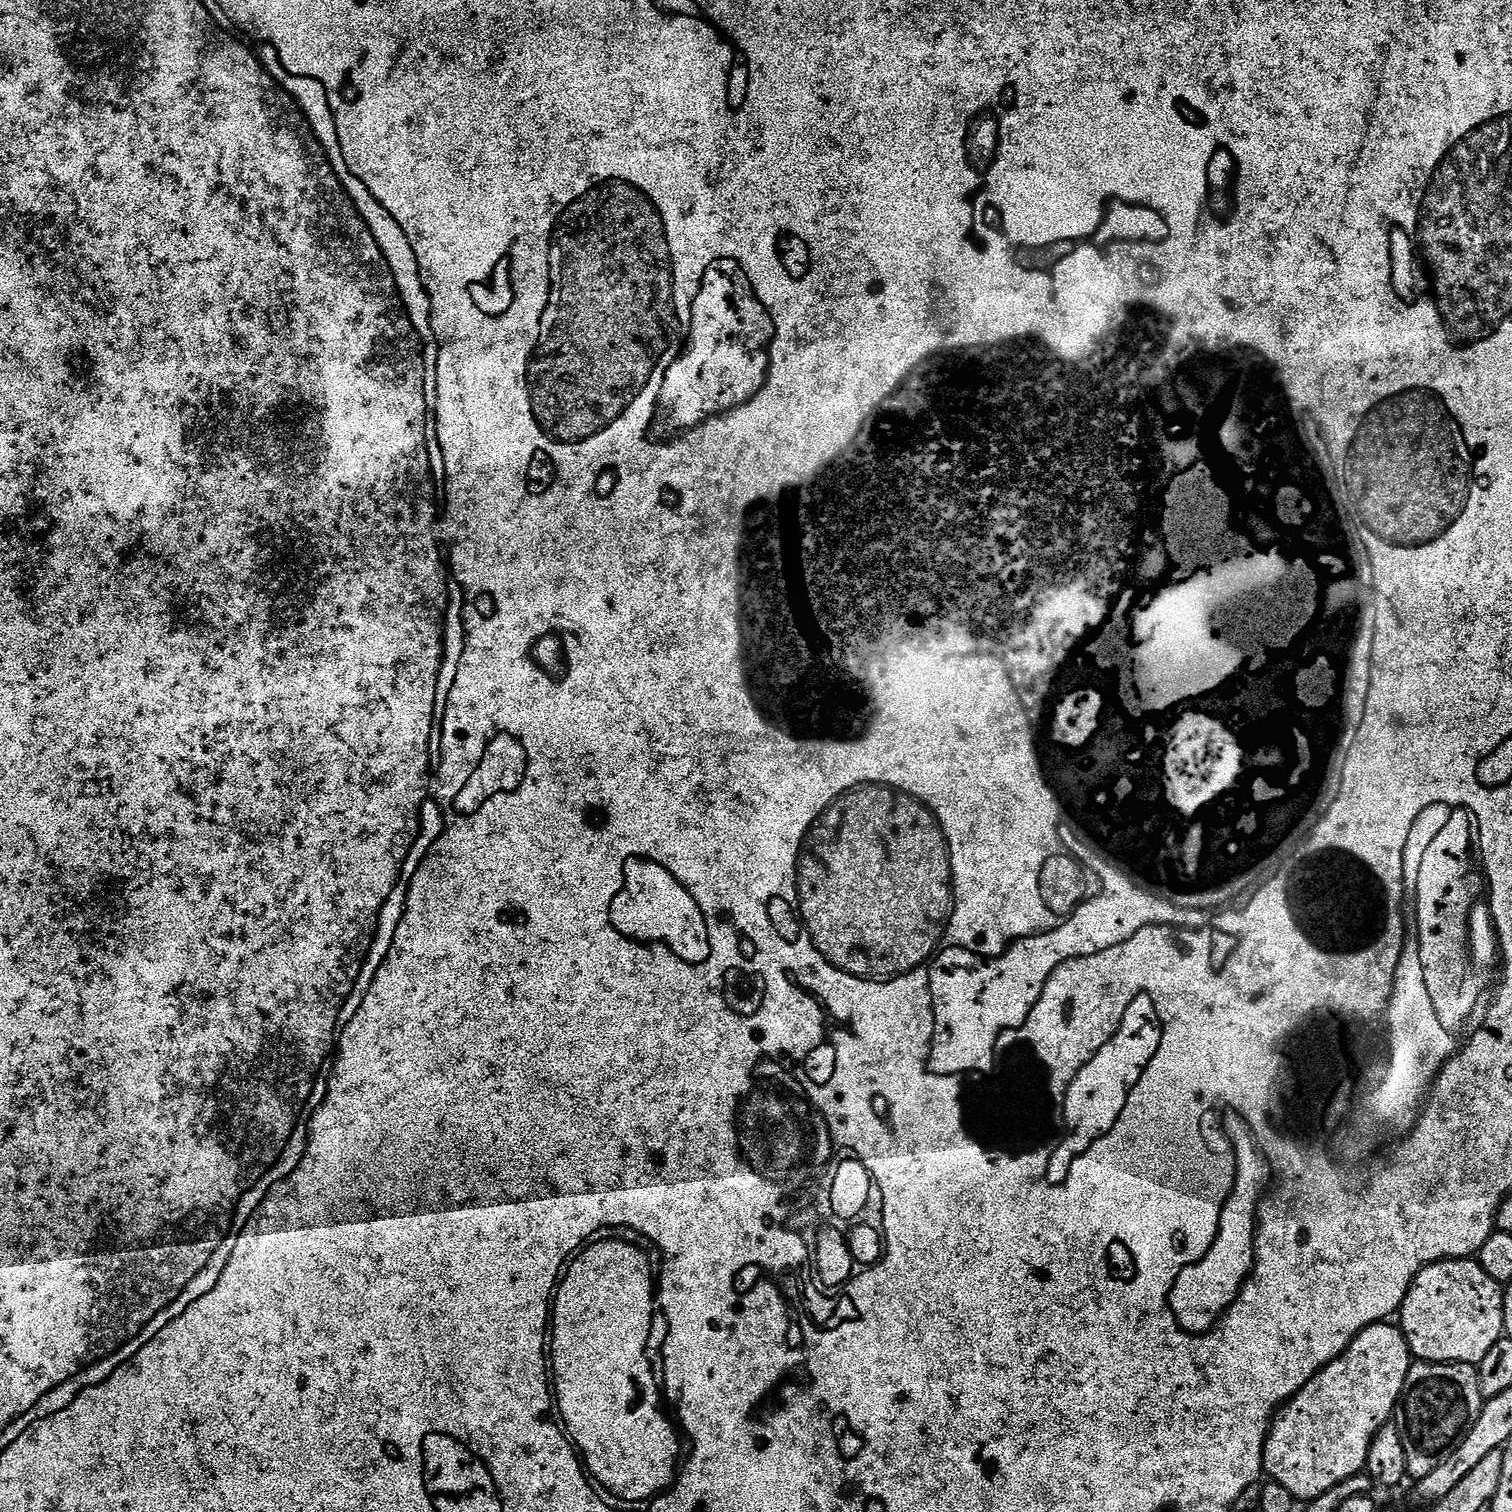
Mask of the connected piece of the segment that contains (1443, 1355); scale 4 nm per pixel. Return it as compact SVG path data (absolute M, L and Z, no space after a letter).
M1472 1258L1439 1260L1437 1264L1428 1264L1416 1275L1402 1302L1398 1327L1404 1333L1408 1348L1417 1361L1478 1366L1482 1358L1490 1354L1490 1346L1494 1346L1504 1336L1504 1288Z

